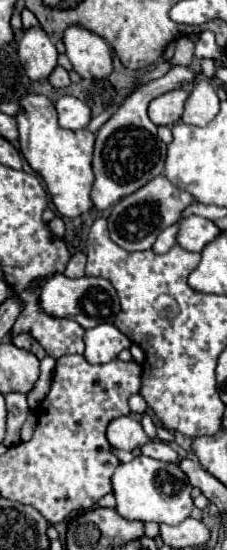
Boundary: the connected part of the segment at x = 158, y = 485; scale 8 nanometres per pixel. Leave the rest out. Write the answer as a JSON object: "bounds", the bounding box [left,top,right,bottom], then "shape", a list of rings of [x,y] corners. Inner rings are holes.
{"bounds":[112,455,192,525],"shape":[[[146,455],[134,457],[130,463],[120,463],[112,475],[112,493],[116,497],[116,511],[128,521],[156,521],[178,525],[192,511],[192,487],[186,483],[186,475],[178,463],[162,463]]]}

